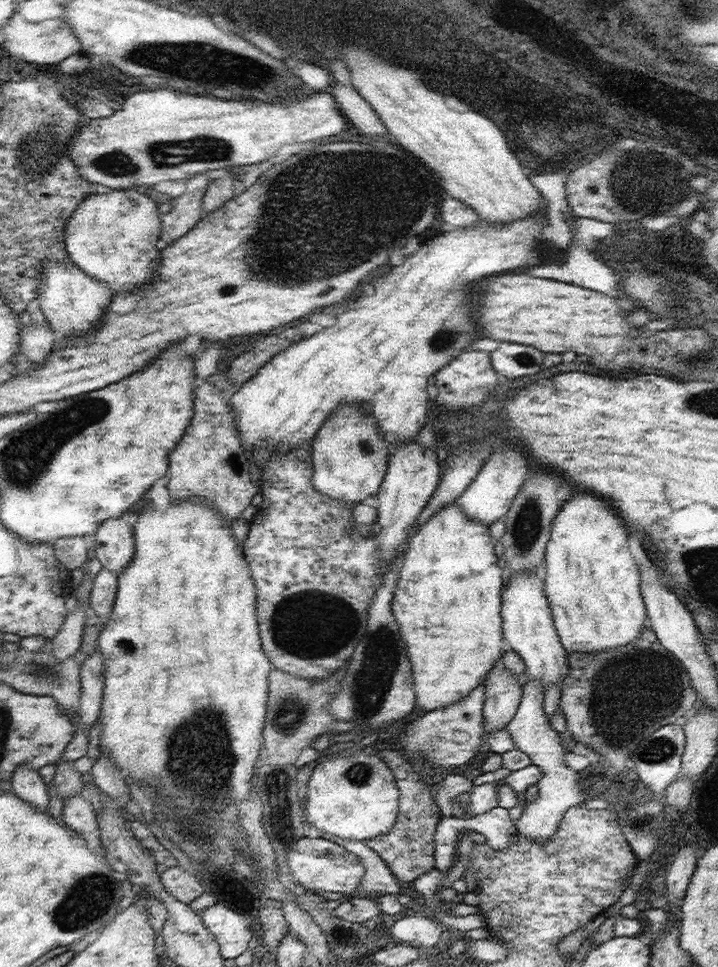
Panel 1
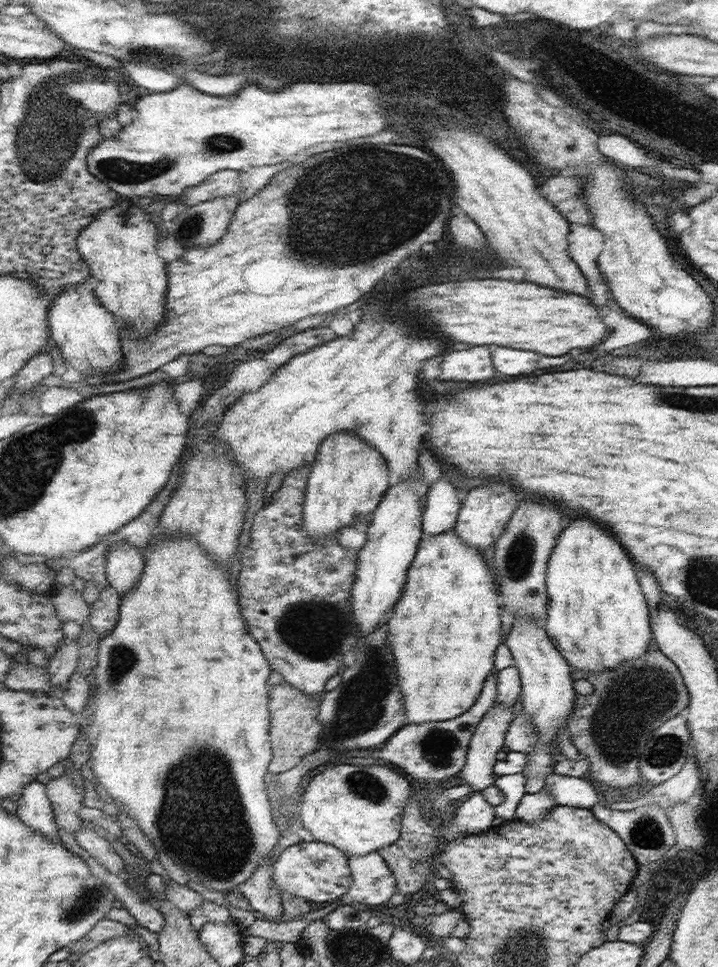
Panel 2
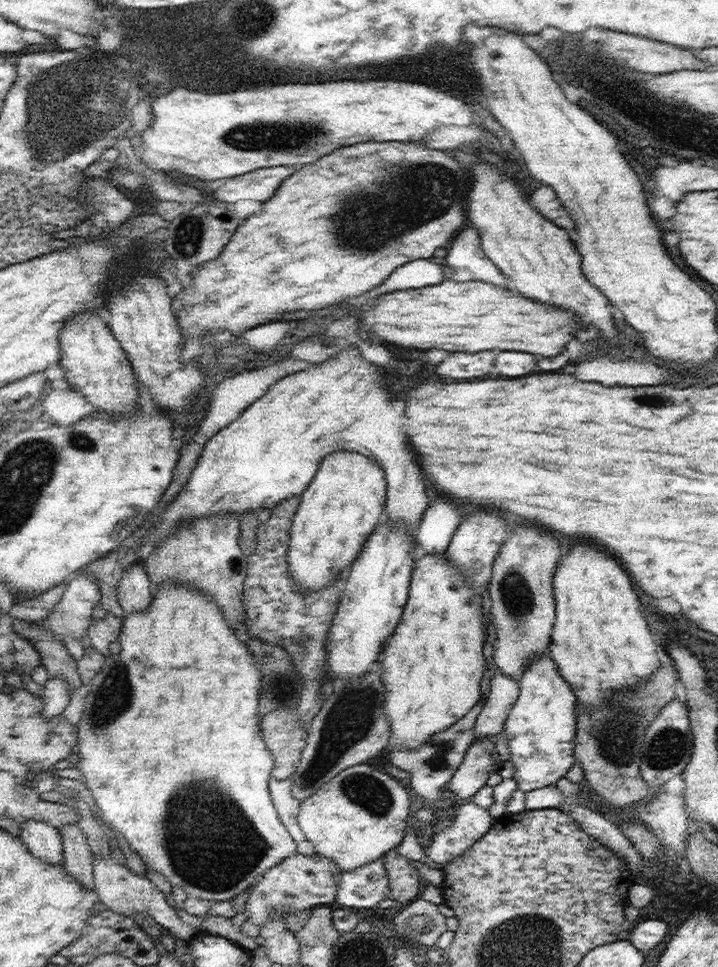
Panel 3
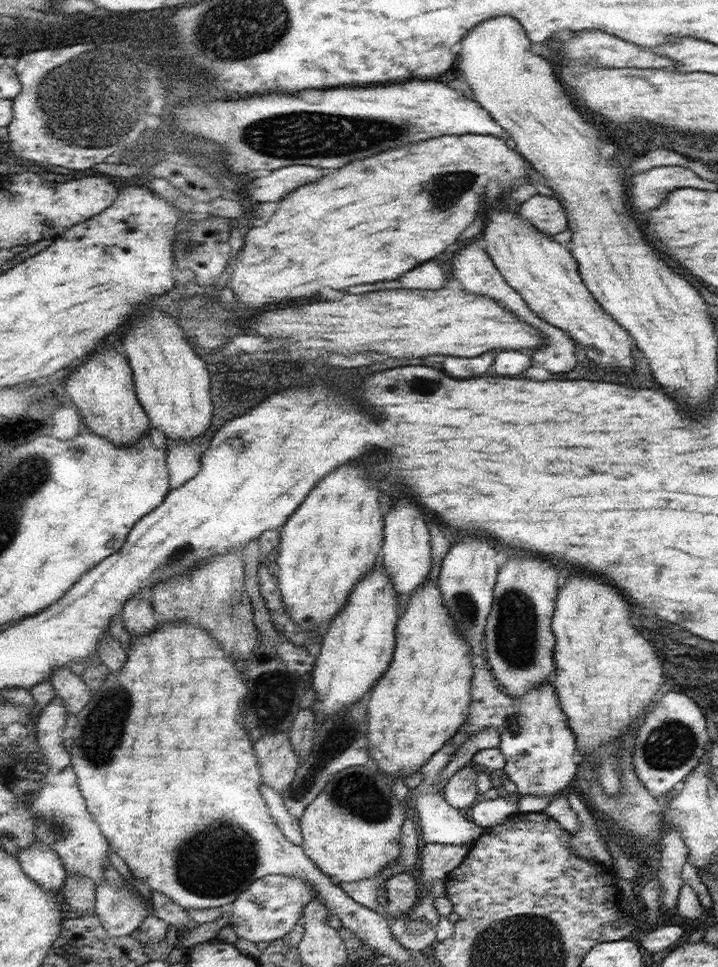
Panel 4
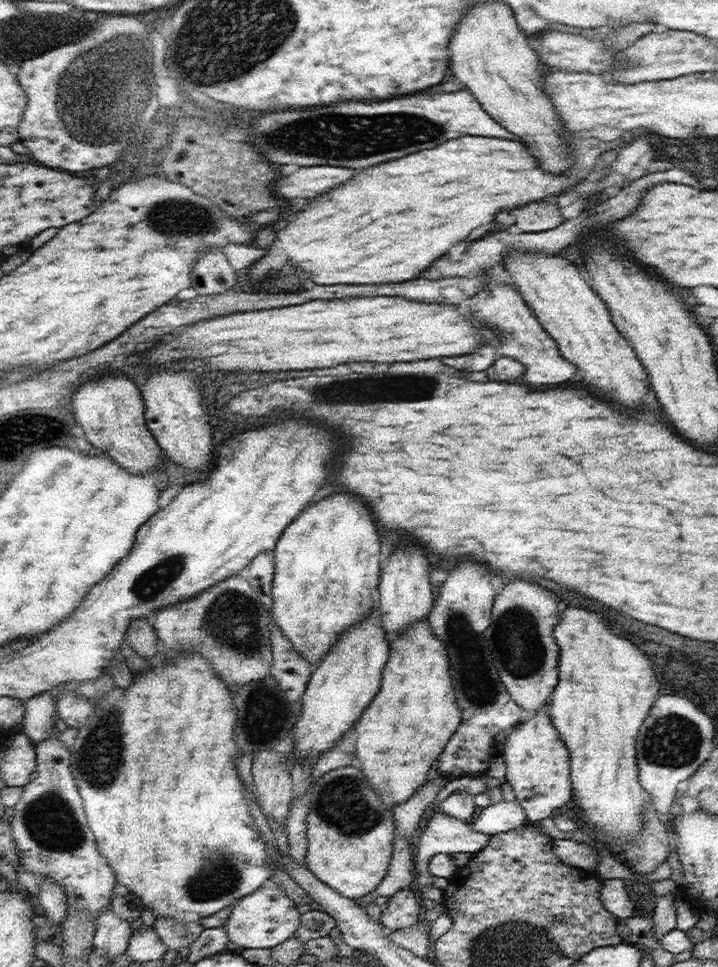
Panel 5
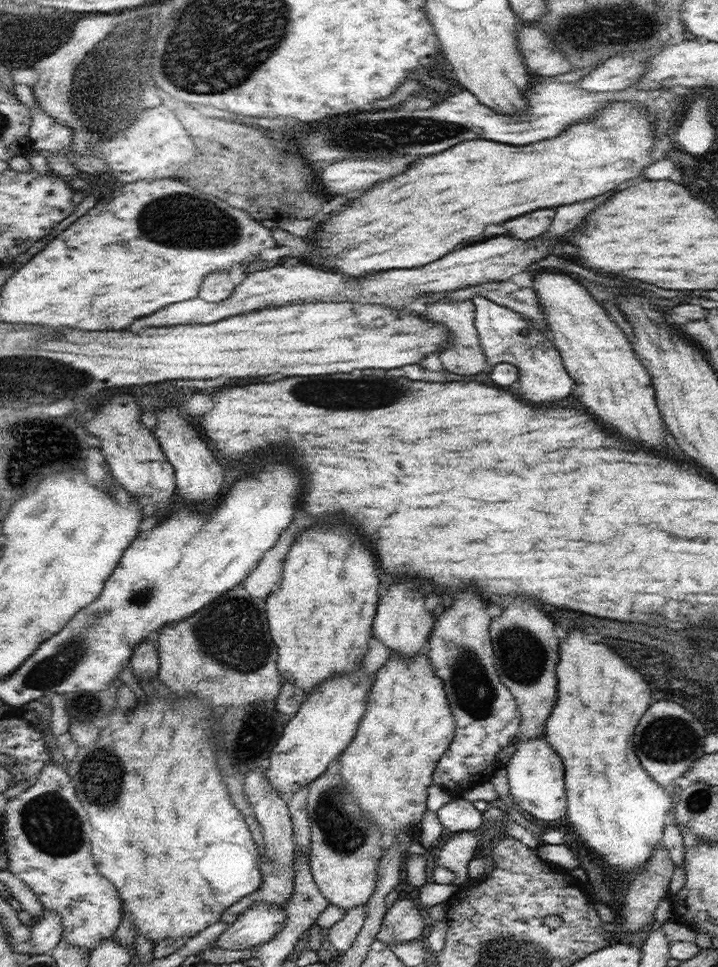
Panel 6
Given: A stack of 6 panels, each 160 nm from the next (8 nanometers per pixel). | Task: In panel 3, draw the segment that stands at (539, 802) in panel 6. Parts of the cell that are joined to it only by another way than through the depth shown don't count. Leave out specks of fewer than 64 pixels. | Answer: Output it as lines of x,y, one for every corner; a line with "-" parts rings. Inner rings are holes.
548,653
531,658
531,663
527,666
518,683
518,700
507,714
503,730
508,738
509,760
514,765
513,779
517,782
517,788
528,794
530,791
557,784
558,780
573,767
576,761
574,749
577,725
576,710
578,708
574,691
563,680
556,663

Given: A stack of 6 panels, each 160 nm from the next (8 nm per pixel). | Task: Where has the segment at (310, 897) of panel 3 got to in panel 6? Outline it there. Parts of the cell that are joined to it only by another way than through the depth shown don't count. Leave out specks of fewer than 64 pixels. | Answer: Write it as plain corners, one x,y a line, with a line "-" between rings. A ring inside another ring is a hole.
255,902
232,922
217,938
217,946
226,950
244,950
268,942
285,923
285,909
269,902

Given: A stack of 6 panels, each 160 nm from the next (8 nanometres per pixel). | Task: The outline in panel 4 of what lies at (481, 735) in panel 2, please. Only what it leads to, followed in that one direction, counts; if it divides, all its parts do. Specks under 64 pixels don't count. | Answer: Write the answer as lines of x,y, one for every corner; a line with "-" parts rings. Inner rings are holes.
471,761
471,764
461,768
442,789
446,802
454,808
468,808
473,806
480,797
476,784
477,772
480,766

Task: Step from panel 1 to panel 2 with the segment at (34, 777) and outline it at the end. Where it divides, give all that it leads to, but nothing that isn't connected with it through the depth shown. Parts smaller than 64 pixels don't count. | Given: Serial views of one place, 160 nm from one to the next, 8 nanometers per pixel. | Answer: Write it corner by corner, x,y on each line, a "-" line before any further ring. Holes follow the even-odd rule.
37,780
23,788
23,793
17,799
17,815
21,821
36,830
38,835
44,835
52,841
59,840
59,834
53,808
48,798
45,785

